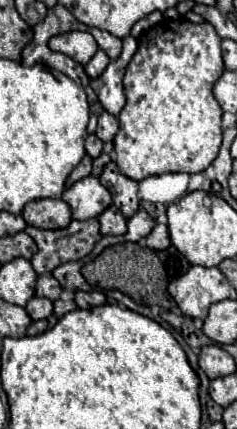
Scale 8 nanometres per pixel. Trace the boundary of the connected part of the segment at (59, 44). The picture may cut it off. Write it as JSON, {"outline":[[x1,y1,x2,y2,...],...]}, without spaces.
{"outline":[[79,31,55,35,49,41,49,49,67,55,73,61,89,61,95,53,95,41,93,41,93,37,87,37,87,35,89,33,79,33]]}

